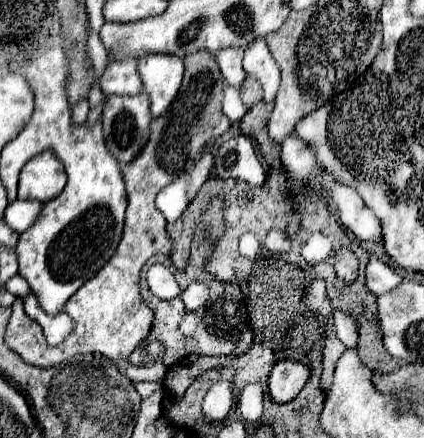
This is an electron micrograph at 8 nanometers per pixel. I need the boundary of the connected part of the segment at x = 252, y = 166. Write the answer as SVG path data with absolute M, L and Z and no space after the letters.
M242 135L242 153L238 155L238 159L236 155L230 155L230 167L226 167L226 177L238 177L250 185L262 185L262 177L264 177L262 163L254 153L252 141L244 135Z

